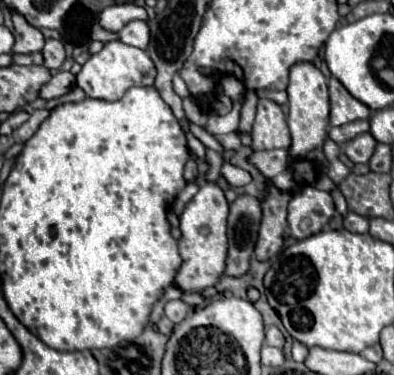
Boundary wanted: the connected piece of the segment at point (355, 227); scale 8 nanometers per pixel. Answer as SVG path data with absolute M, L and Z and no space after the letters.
M349 212L343 220L343 226L349 230L349 232L359 232L359 234L367 234L369 232L369 220L355 214L355 212Z

